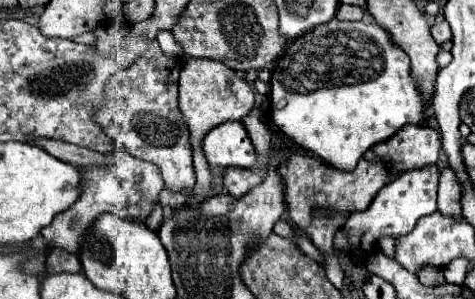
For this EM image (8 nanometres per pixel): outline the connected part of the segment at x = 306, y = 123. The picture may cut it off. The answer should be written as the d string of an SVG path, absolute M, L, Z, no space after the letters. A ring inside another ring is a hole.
M336 18L288 44L288 50L280 56L270 78L270 116L284 138L312 152L336 170L354 170L366 150L386 142L402 126L422 124L426 118L424 98L420 96L418 82L410 72L410 58L402 48L392 44L390 32L382 30L372 20L342 22ZM300 88L320 90L300 92Z

